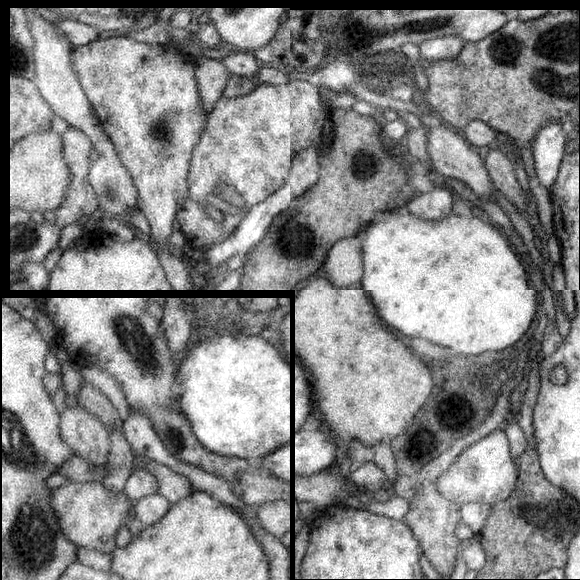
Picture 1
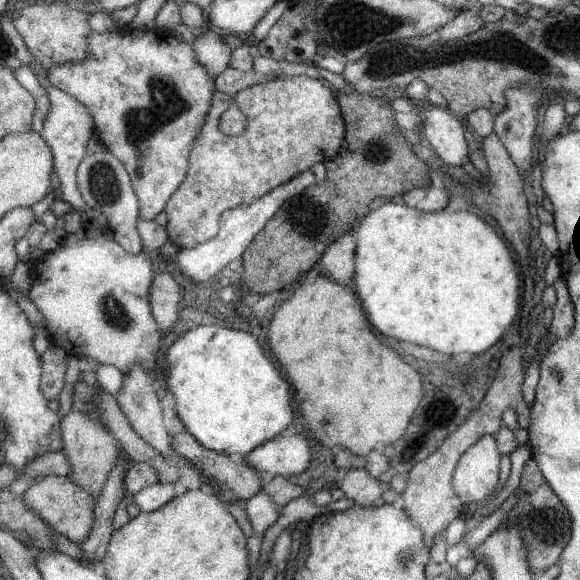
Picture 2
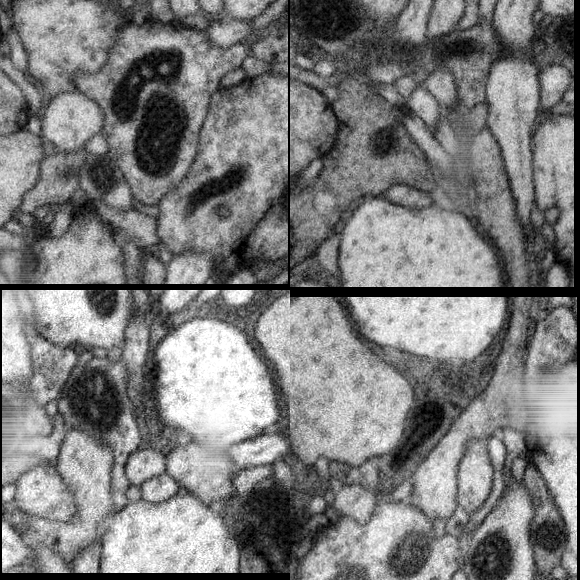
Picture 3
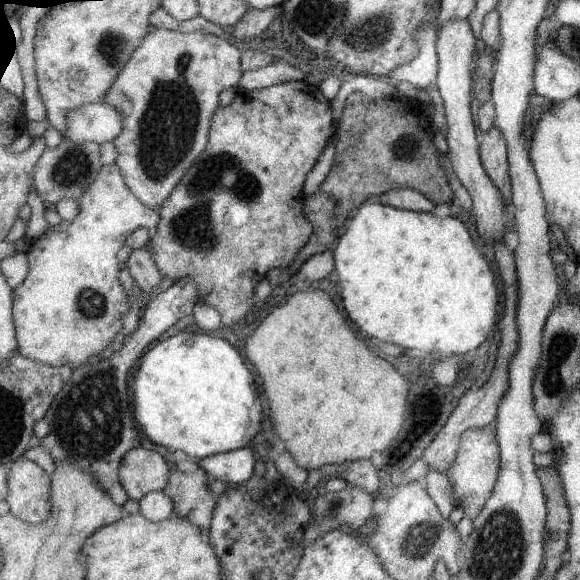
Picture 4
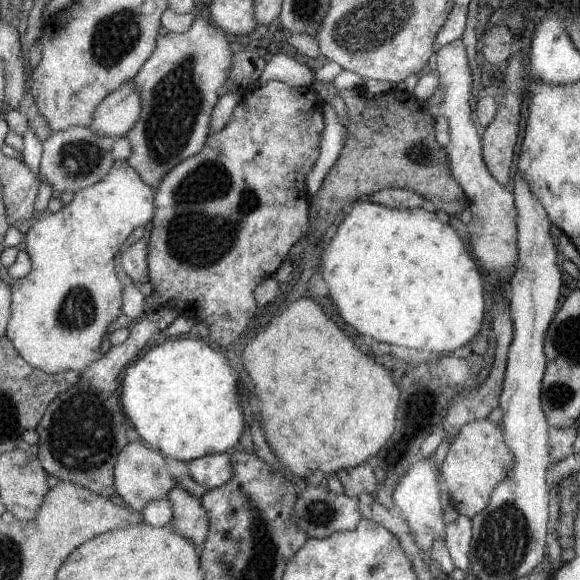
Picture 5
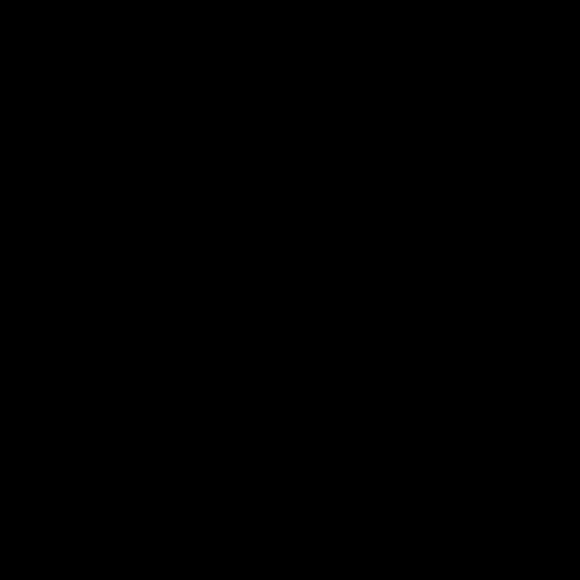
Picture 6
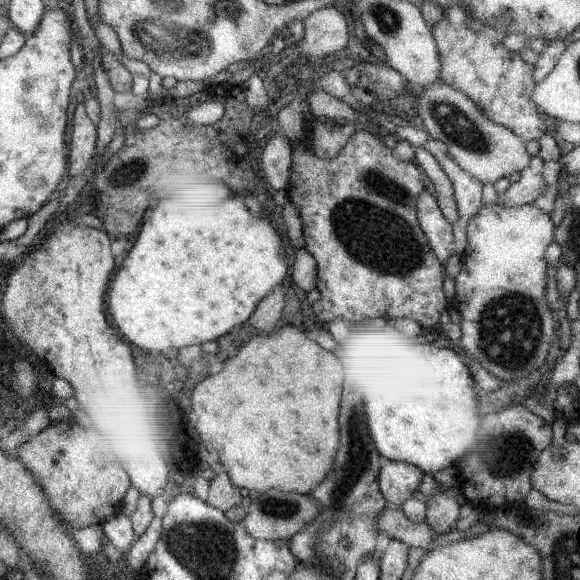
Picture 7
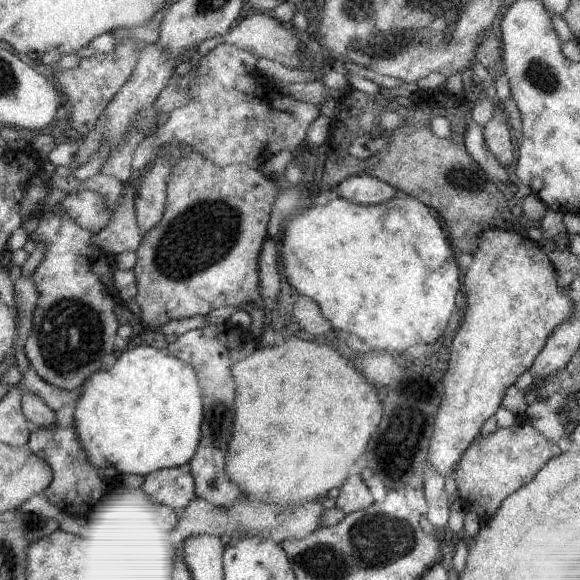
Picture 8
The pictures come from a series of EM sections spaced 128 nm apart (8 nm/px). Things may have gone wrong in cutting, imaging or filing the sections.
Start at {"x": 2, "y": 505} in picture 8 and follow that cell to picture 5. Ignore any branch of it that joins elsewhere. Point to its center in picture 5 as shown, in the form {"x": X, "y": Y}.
{"x": 22, "y": 483}

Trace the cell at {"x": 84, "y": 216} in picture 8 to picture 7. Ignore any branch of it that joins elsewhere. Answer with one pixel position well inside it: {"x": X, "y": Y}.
{"x": 527, "y": 190}

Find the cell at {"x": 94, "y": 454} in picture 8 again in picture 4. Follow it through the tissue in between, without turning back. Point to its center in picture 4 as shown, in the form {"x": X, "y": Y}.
{"x": 191, "y": 394}

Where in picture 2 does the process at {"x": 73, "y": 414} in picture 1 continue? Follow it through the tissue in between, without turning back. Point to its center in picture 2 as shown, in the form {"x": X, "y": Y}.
{"x": 92, "y": 452}

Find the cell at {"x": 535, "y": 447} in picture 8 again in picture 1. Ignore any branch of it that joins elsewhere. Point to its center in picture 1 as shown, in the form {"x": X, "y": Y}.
{"x": 483, "y": 473}

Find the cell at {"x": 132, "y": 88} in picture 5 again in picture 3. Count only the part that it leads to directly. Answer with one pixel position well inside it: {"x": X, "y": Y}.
{"x": 72, "y": 119}

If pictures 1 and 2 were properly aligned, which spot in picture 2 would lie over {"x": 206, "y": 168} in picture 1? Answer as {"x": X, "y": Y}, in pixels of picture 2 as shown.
{"x": 196, "y": 160}

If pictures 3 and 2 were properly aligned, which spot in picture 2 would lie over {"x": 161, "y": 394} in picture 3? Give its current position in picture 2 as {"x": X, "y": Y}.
{"x": 159, "y": 402}

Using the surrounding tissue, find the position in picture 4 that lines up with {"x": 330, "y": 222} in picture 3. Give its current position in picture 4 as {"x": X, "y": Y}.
{"x": 337, "y": 226}

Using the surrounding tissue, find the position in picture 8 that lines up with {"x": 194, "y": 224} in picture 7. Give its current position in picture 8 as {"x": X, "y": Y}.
{"x": 385, "y": 224}

